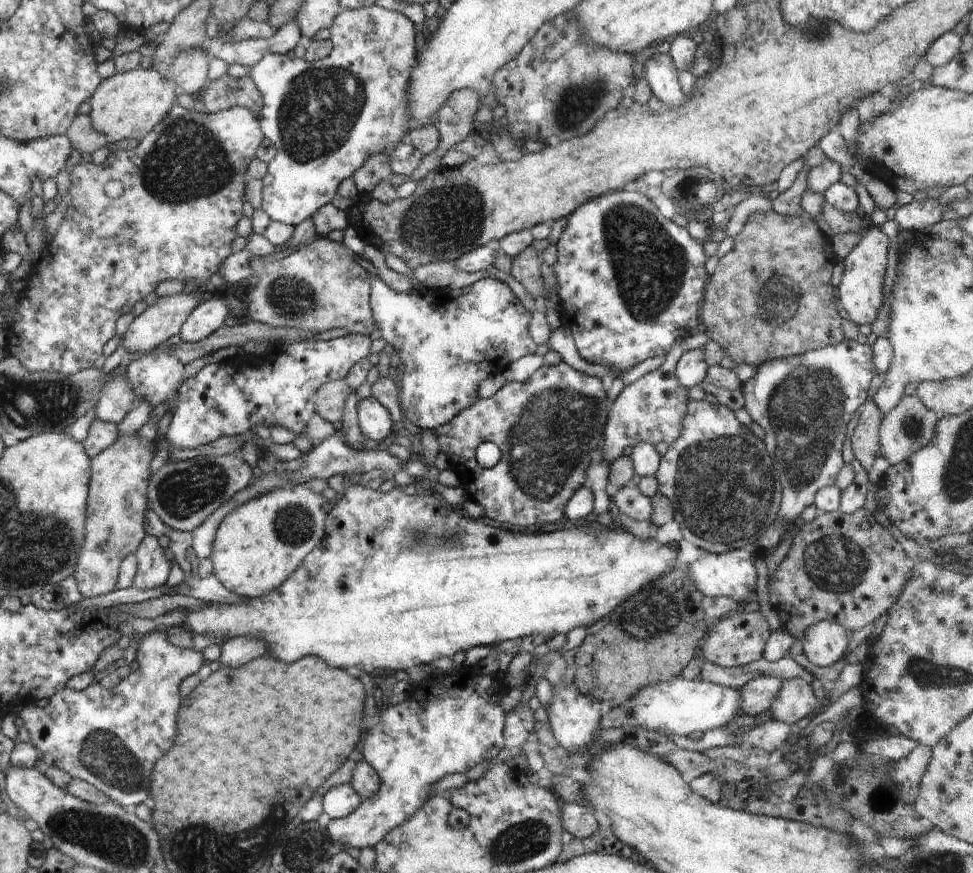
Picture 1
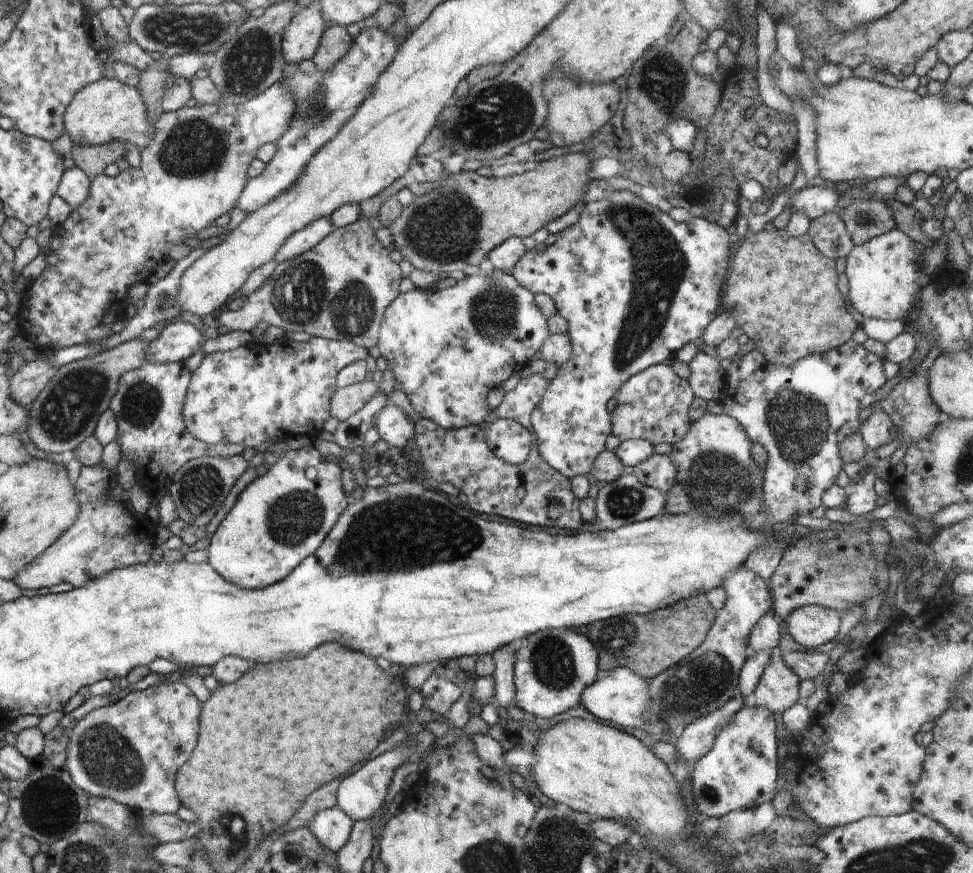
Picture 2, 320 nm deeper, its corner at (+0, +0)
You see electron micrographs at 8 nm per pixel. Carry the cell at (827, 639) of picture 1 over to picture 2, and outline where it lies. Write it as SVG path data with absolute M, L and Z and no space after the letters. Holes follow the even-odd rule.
M806 605L793 610L786 618L788 634L806 648L818 648L836 638L842 614L820 605Z

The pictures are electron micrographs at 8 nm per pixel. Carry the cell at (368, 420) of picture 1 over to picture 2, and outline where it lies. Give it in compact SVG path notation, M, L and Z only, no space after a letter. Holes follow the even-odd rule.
M386 404L379 412L376 428L380 438L392 446L402 448L410 438L414 438L414 422L408 420L396 404Z

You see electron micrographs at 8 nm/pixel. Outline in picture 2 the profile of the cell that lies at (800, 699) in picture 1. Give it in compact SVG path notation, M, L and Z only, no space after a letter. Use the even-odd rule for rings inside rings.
M776 648L771 652L769 664L752 694L750 703L756 707L770 709L774 714L787 711L799 698L800 682L801 680L782 658L781 651Z

